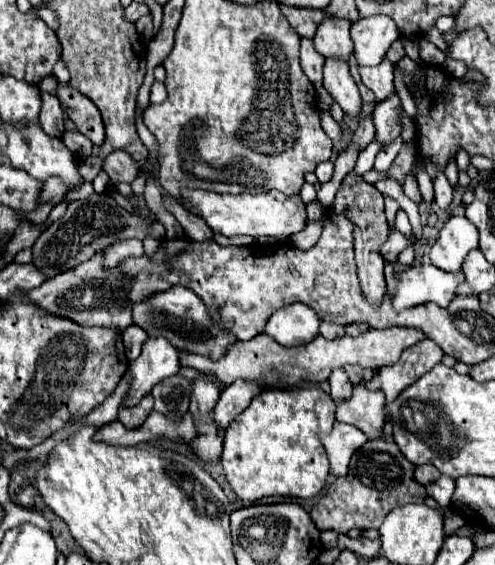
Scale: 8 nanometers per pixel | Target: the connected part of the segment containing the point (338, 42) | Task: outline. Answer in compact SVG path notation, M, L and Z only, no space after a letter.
M326 16L322 26L318 26L318 32L312 42L318 54L322 54L324 58L336 58L340 62L348 62L354 48L350 40L350 22Z

